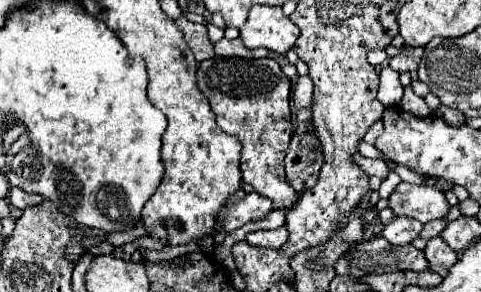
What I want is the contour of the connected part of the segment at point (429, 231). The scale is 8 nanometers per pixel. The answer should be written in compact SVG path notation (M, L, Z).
M434 219L434 221L426 223L424 229L422 229L422 233L418 235L418 239L412 241L412 245L414 245L416 249L424 249L426 243L428 243L432 237L436 237L436 235L440 235L440 233L444 231L444 227L446 227L446 221L444 221L444 219Z

